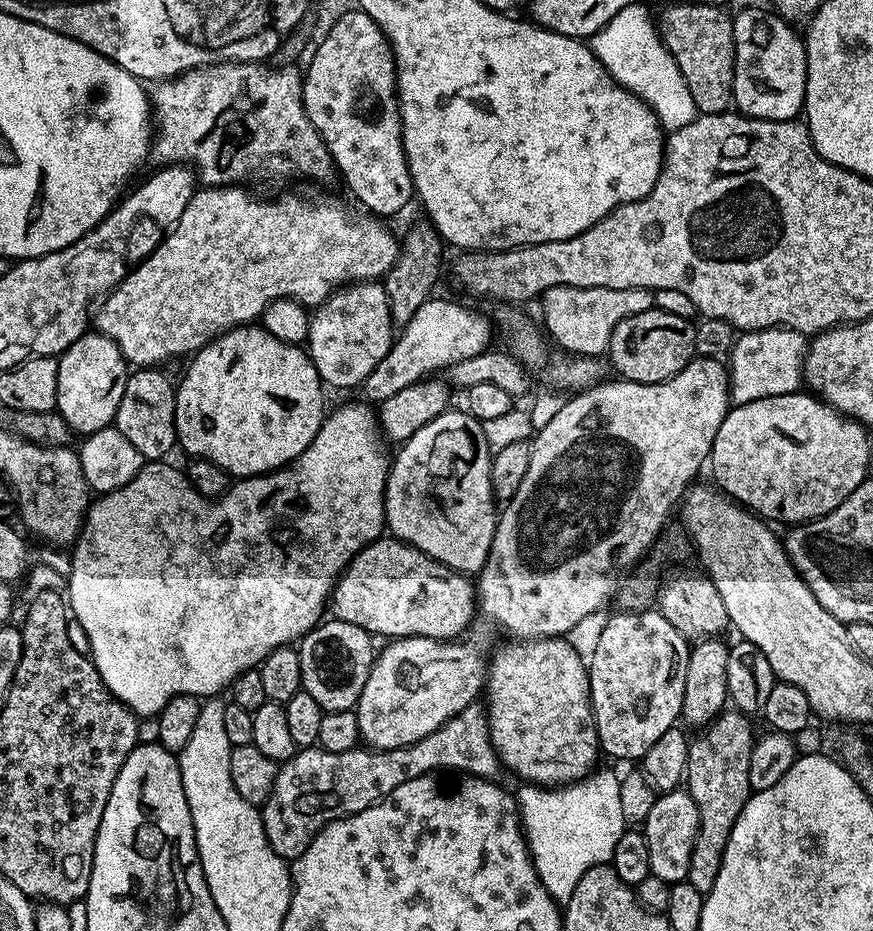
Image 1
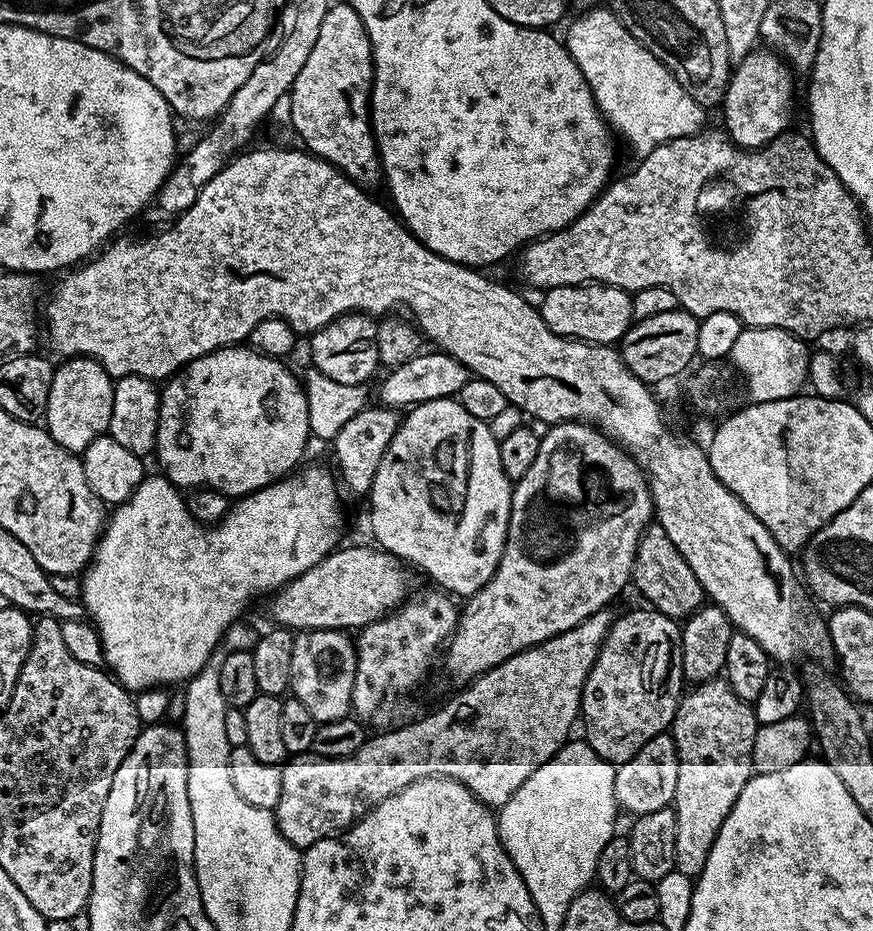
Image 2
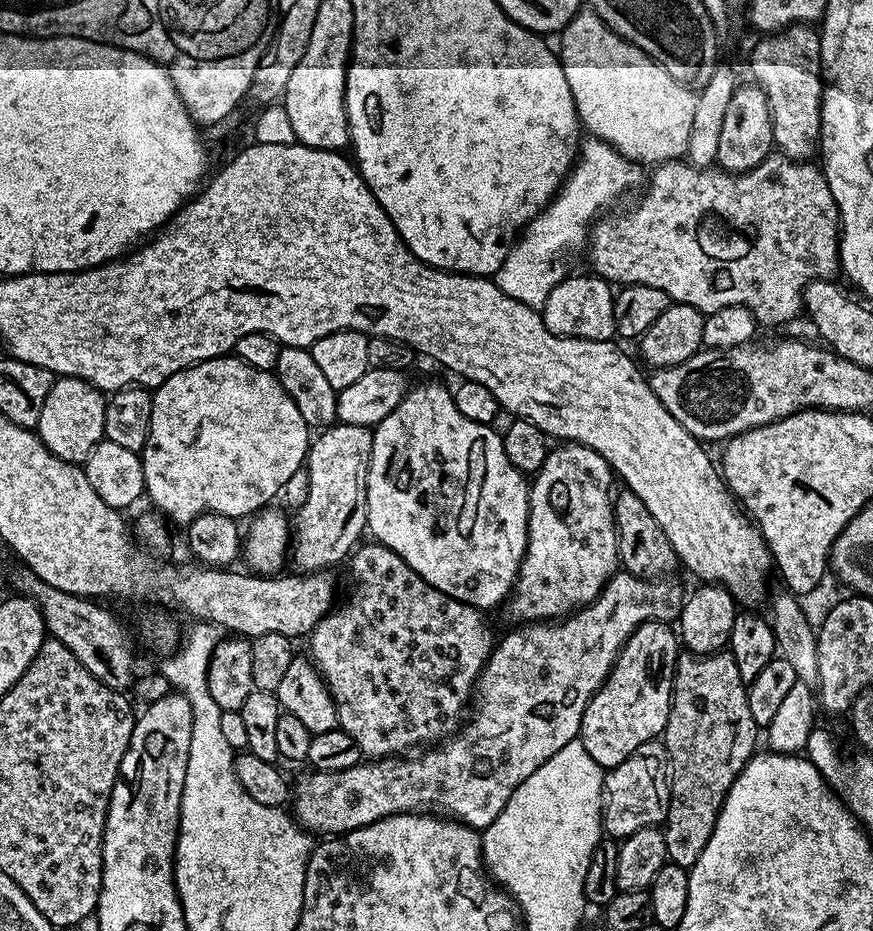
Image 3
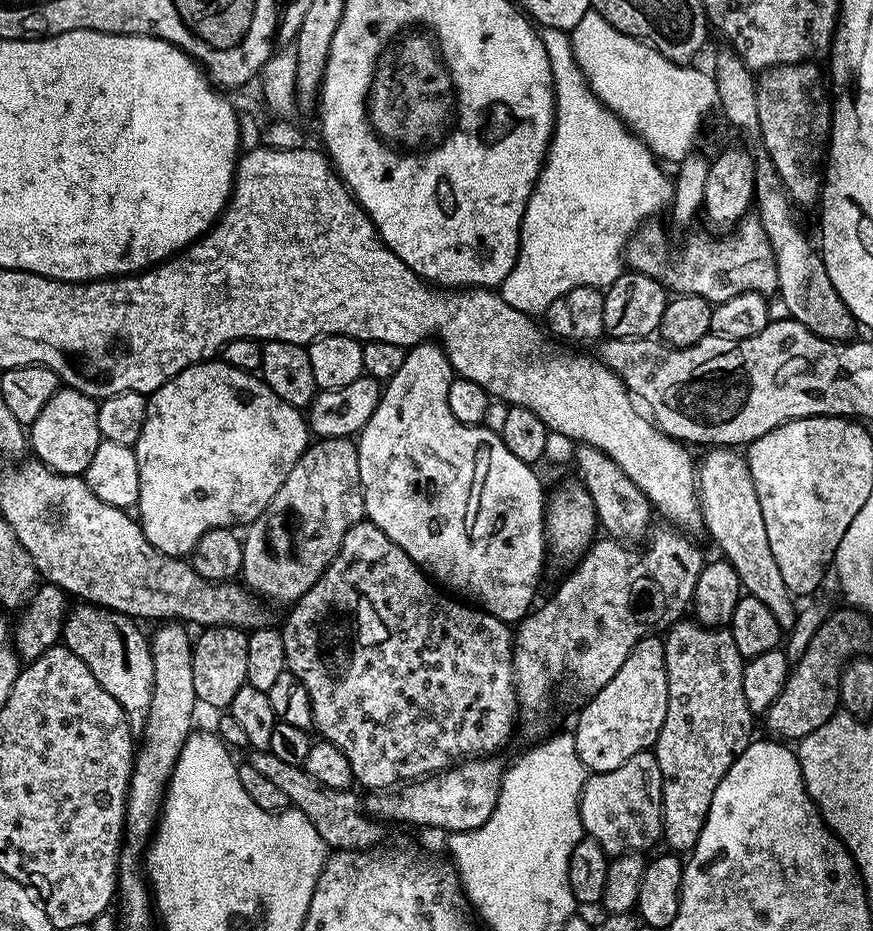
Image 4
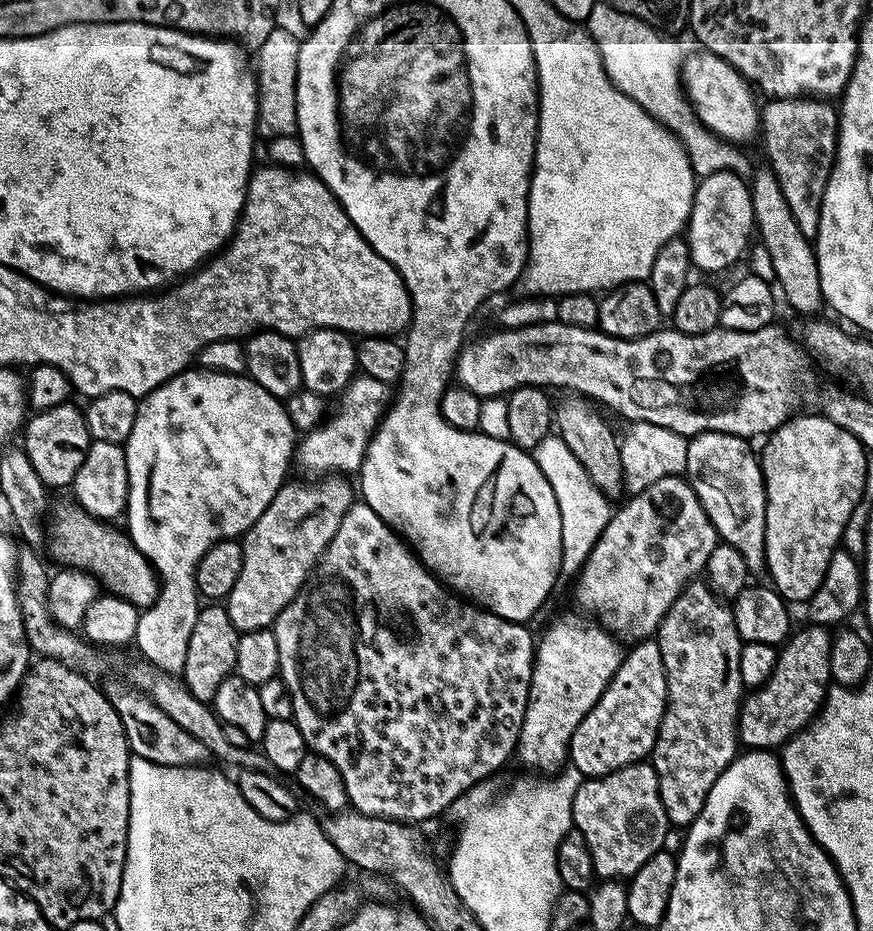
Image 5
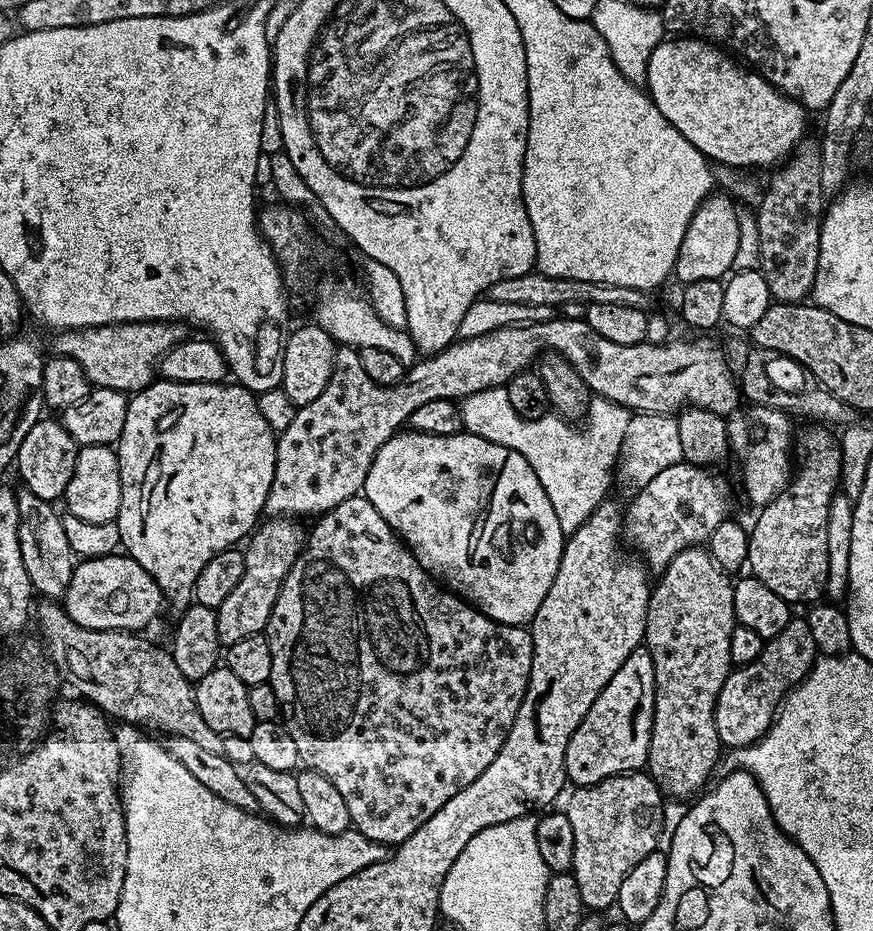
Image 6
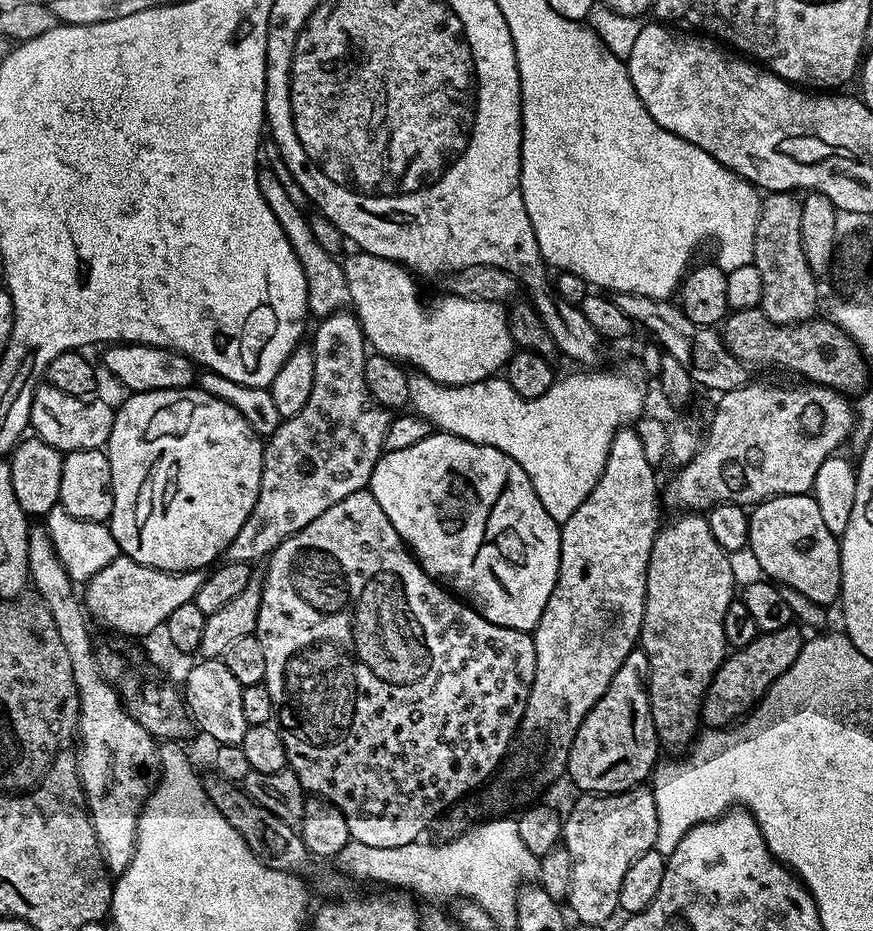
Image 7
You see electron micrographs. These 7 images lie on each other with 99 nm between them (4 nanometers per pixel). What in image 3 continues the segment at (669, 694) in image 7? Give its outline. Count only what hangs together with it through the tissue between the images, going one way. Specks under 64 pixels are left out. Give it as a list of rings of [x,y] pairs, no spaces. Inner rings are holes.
[[[731,651],[684,654],[677,659],[672,705],[662,733],[670,773],[668,816],[662,831],[671,863],[692,868],[706,850],[730,786],[757,751],[756,732],[746,681],[738,674]]]

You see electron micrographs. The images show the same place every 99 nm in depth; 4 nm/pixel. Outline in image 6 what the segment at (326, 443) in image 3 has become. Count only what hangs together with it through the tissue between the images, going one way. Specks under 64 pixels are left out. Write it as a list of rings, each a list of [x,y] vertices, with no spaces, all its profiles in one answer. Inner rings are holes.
[[[268,518],[251,533],[247,541],[248,548],[243,549],[246,570],[242,570],[242,582],[234,586],[226,602],[222,602],[222,606],[216,609],[221,645],[242,642],[242,638],[259,636],[267,629],[274,602],[282,590],[282,582],[304,551],[306,532],[296,524],[299,523],[292,518]]]

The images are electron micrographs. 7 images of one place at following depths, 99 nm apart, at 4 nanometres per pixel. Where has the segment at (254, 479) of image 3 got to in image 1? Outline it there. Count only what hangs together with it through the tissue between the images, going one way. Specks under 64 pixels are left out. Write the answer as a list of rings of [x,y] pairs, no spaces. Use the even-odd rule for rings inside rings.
[[[255,323],[246,324],[239,328],[231,328],[221,336],[211,340],[208,345],[200,349],[187,361],[188,369],[184,372],[180,384],[175,385],[176,389],[176,439],[179,447],[185,448],[189,457],[198,460],[209,460],[214,462],[224,472],[227,472],[232,478],[247,478],[249,476],[262,476],[265,472],[275,472],[277,468],[285,467],[298,459],[302,450],[314,442],[318,430],[324,425],[326,407],[324,408],[324,391],[325,385],[320,379],[318,370],[312,364],[312,358],[308,355],[303,347],[287,344],[284,340],[274,338],[263,326],[257,326]]]

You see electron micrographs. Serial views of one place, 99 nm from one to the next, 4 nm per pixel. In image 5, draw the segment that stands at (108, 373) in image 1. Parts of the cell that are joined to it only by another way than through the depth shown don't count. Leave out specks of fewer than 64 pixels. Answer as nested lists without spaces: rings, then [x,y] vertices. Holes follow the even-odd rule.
[[[72,402],[59,404],[45,412],[35,413],[22,432],[24,453],[30,458],[34,470],[38,470],[38,478],[42,478],[42,482],[52,490],[67,489],[71,485],[78,474],[78,466],[82,466],[84,455],[93,441],[84,421],[83,411],[79,407],[76,409],[74,405]]]

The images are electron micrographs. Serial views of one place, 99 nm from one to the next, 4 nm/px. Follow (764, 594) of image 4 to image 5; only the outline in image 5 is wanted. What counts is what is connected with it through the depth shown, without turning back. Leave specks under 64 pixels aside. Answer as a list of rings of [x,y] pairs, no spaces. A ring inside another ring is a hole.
[[[703,432],[688,441],[686,479],[723,543],[742,554],[749,573],[763,573],[766,562],[766,490],[757,453],[747,439],[734,434]]]

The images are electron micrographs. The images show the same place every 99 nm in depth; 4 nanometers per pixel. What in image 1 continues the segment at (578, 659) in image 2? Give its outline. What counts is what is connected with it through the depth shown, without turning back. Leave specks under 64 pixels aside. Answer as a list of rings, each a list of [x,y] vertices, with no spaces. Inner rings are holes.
[[[476,707],[463,708],[441,728],[434,730],[432,734],[426,734],[426,738],[401,748],[373,750],[367,746],[357,746],[349,752],[328,752],[319,746],[308,746],[297,751],[296,755],[279,765],[274,790],[262,806],[264,833],[267,834],[272,849],[283,860],[299,861],[305,850],[313,847],[316,837],[325,831],[328,825],[324,824],[330,823],[331,820],[340,820],[343,816],[355,817],[372,805],[379,804],[395,788],[402,786],[402,782],[435,773],[437,771],[435,768],[457,768],[460,774],[495,777],[495,772],[501,771],[502,765],[488,736],[488,718],[485,709]]]

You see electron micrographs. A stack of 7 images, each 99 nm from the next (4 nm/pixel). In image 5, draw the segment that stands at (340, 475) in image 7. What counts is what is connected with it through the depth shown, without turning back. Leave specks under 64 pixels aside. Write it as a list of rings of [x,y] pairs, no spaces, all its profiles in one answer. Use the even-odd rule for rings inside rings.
[[[555,319],[549,324],[531,324],[525,328],[505,328],[495,330],[489,336],[480,336],[477,340],[469,339],[460,353],[456,355],[456,366],[454,369],[454,380],[457,385],[466,390],[470,390],[475,396],[481,398],[500,398],[512,392],[516,388],[521,388],[527,384],[533,384],[536,388],[545,390],[552,388],[568,388],[569,393],[579,394],[597,405],[609,408],[612,412],[617,412],[620,416],[625,416],[628,422],[642,421],[653,423],[657,426],[664,426],[668,430],[676,431],[678,434],[691,438],[703,432],[721,432],[722,434],[734,434],[745,438],[752,436],[767,437],[783,426],[786,421],[797,411],[800,399],[804,396],[804,383],[808,380],[808,364],[810,357],[804,351],[799,340],[788,336],[777,326],[759,328],[753,332],[735,332],[729,328],[716,328],[713,332],[706,334],[682,334],[671,326],[661,327],[659,330],[646,334],[642,338],[633,340],[623,340],[614,338],[610,334],[600,331],[599,327],[583,328],[582,326],[566,326],[561,320]],[[363,374],[353,376],[344,391],[339,393],[335,401],[336,409],[333,412],[331,409],[330,414],[325,415],[316,427],[299,437],[294,453],[295,467],[300,467],[304,471],[303,475],[308,478],[359,473],[372,435],[376,433],[376,428],[393,399],[393,389],[378,382],[378,378],[370,378]]]

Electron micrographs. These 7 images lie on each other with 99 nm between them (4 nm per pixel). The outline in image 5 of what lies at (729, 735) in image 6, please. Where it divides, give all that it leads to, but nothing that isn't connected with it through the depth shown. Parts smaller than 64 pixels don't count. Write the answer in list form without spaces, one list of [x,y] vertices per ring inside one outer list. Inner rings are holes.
[[[809,623],[806,628],[797,627],[779,649],[776,665],[770,678],[760,688],[751,689],[743,697],[740,716],[736,720],[739,743],[748,750],[776,750],[787,744],[791,736],[797,736],[808,725],[824,704],[824,695],[830,687],[830,652],[832,636],[822,625]]]

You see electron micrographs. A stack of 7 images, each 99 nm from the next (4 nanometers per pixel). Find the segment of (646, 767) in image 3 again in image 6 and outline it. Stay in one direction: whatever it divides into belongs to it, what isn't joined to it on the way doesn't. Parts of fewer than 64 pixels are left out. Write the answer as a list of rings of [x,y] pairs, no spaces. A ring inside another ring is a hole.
[[[637,770],[635,772],[624,772],[621,776],[611,776],[597,784],[585,784],[576,786],[571,789],[572,797],[568,800],[566,811],[570,818],[570,826],[574,830],[574,862],[572,863],[572,877],[578,882],[578,894],[582,894],[582,902],[585,909],[600,910],[596,908],[612,908],[618,898],[618,890],[622,886],[622,881],[626,879],[626,874],[630,874],[630,870],[634,870],[634,866],[638,866],[638,862],[642,862],[642,858],[646,858],[646,854],[657,851],[661,847],[660,831],[666,828],[666,797],[660,788],[648,775],[647,771]]]

